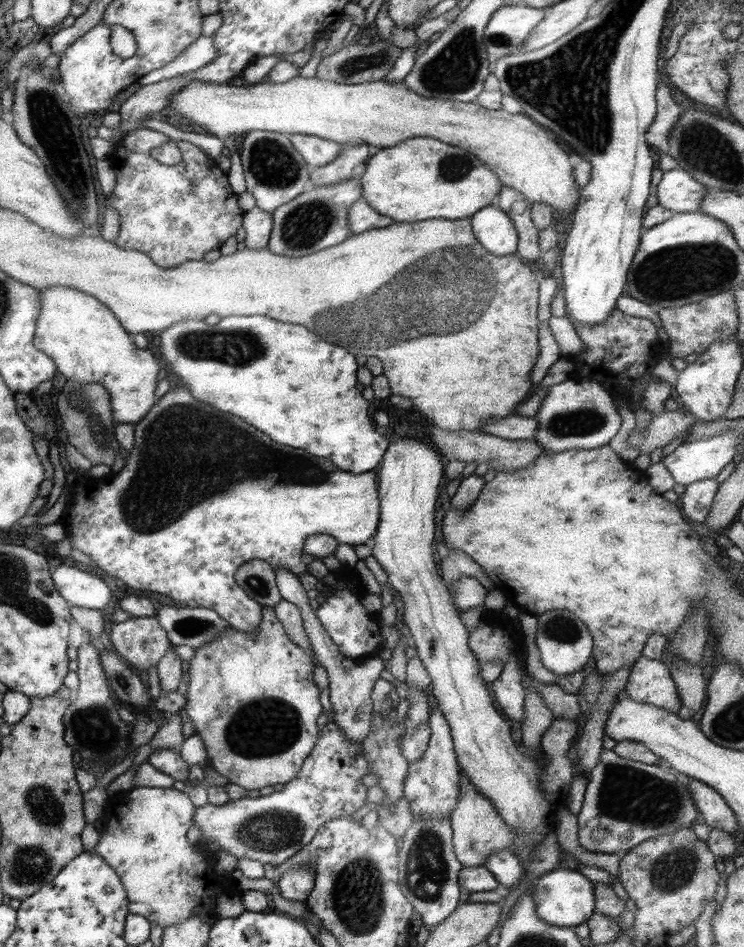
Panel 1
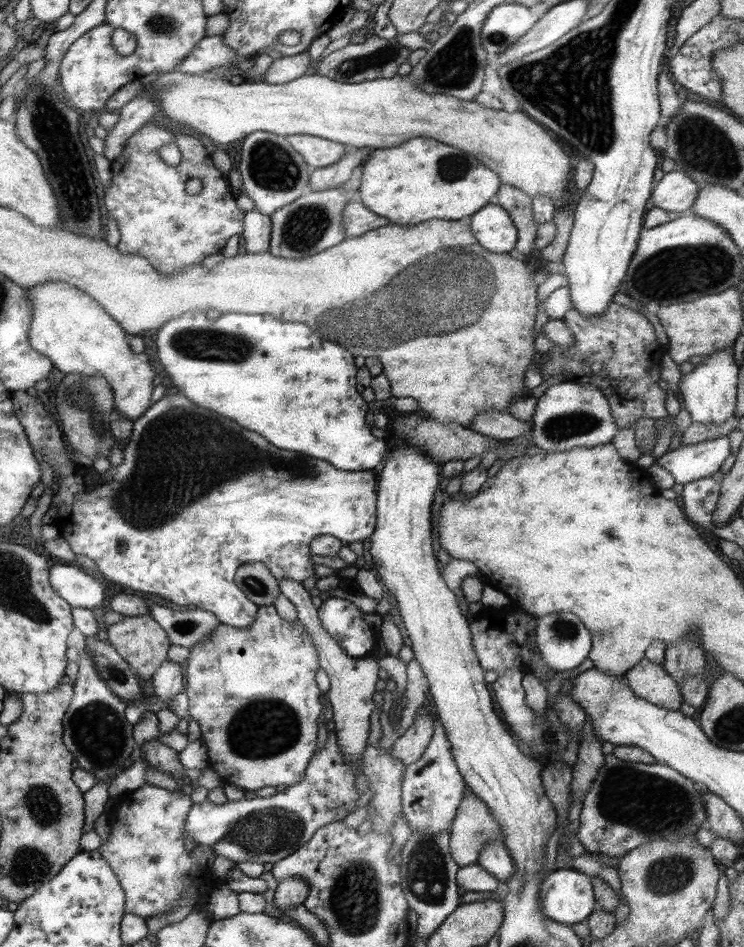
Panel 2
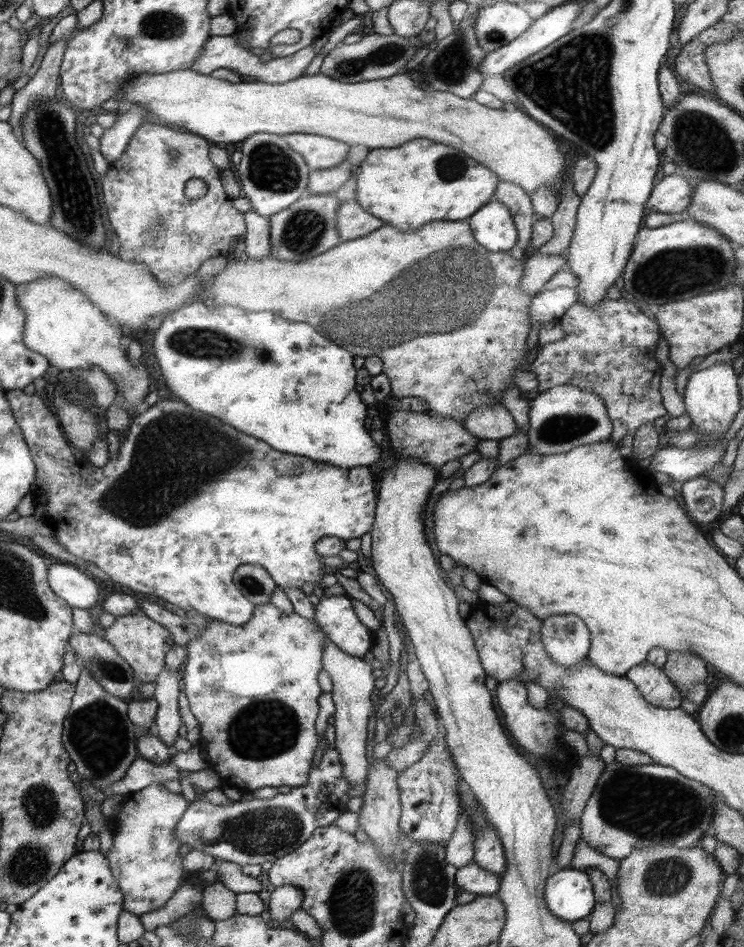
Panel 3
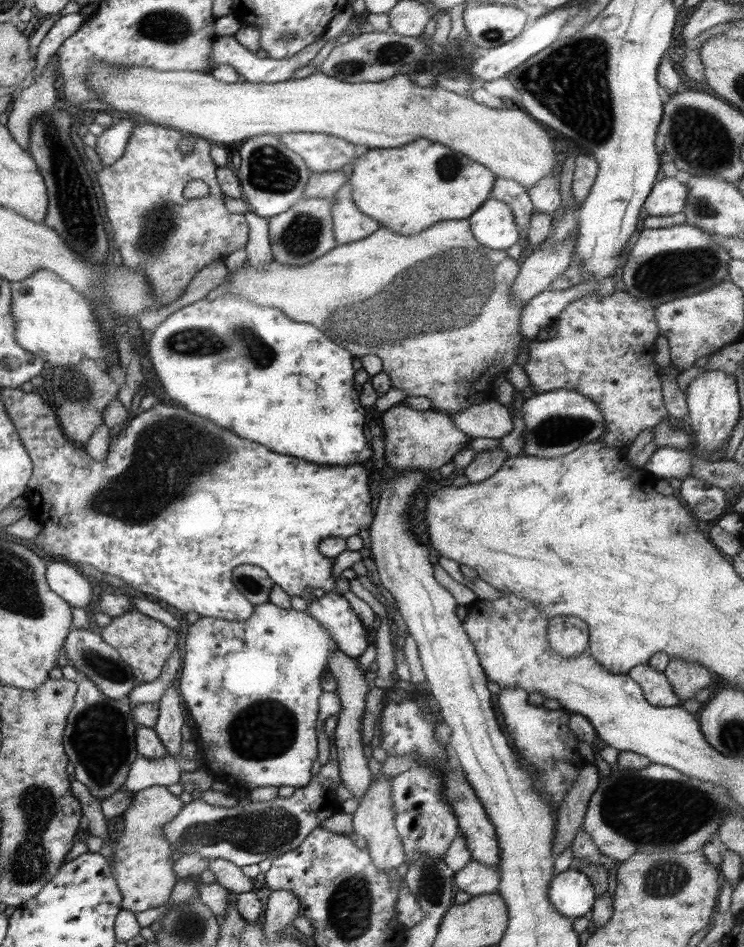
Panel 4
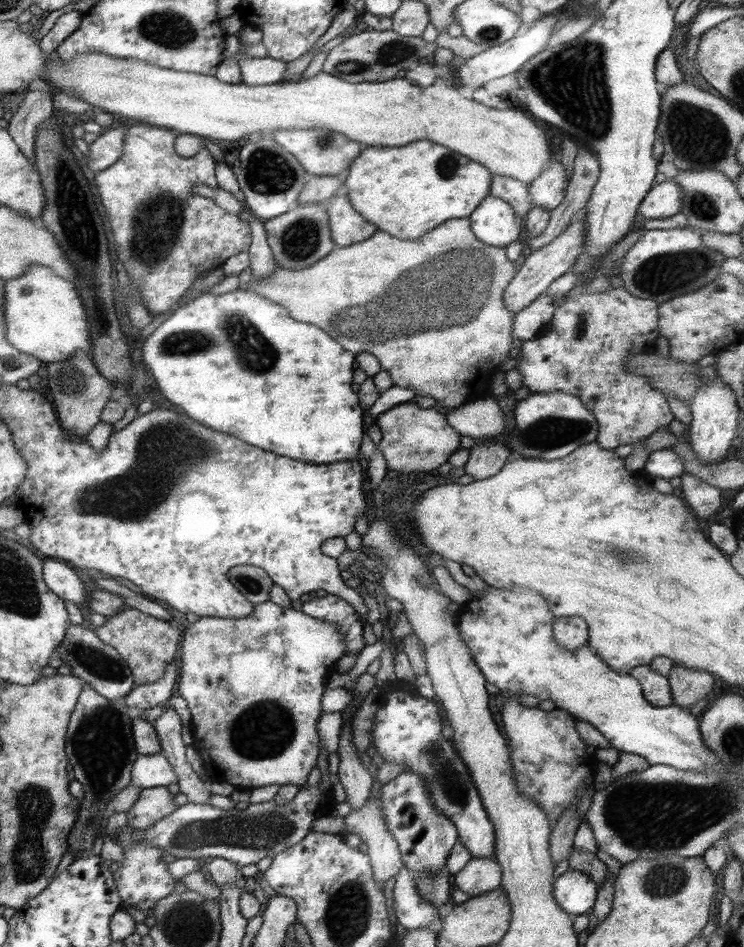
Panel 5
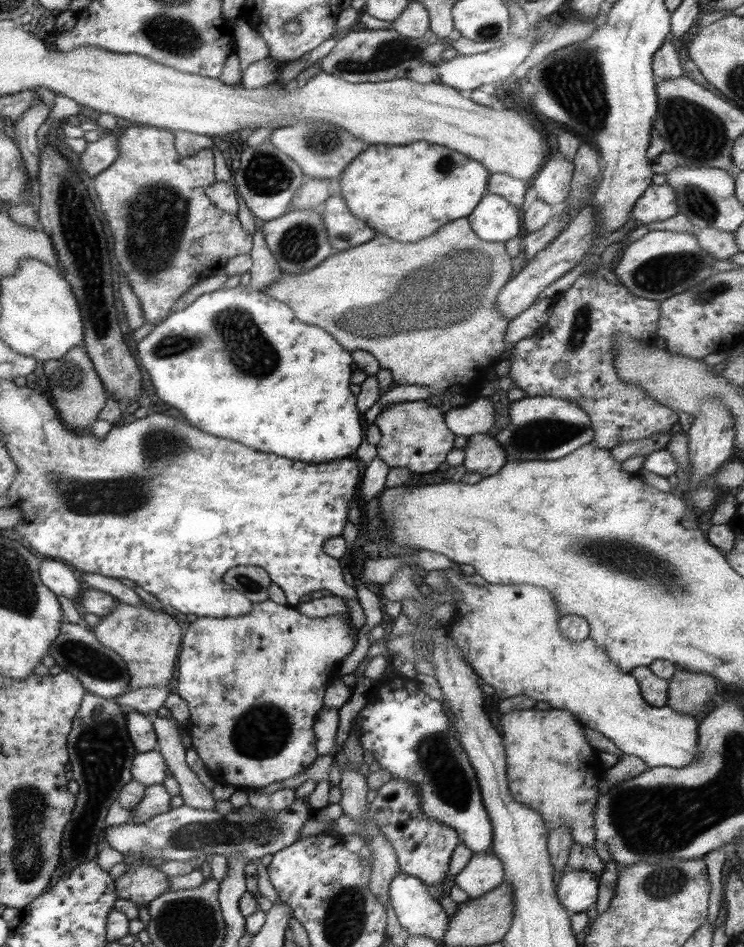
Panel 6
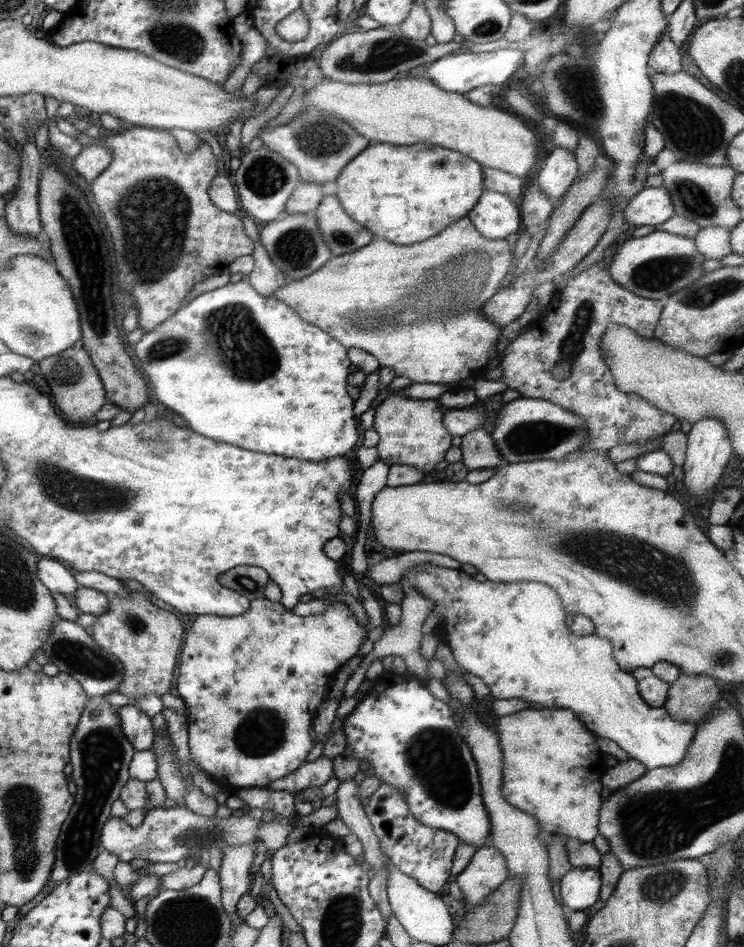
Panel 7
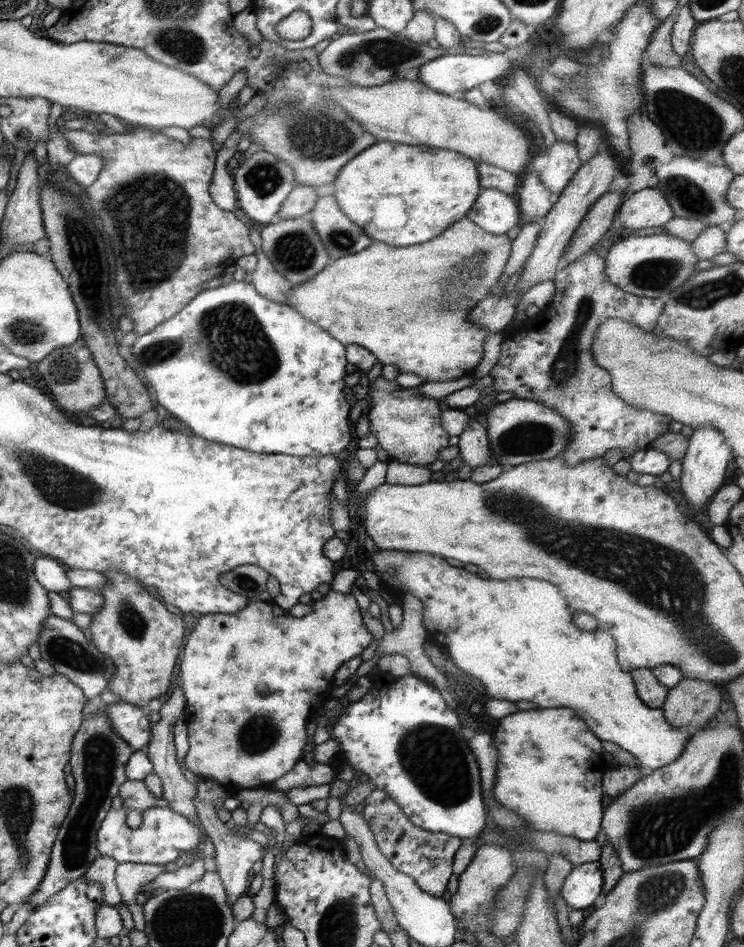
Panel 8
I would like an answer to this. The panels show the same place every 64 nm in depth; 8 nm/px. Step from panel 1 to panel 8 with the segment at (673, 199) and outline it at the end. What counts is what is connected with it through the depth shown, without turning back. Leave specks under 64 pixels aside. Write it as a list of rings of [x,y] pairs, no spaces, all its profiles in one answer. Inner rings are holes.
[[[645,187],[623,200],[616,218],[619,219],[623,232],[632,232],[650,226],[663,226],[672,216],[663,193],[655,187]]]

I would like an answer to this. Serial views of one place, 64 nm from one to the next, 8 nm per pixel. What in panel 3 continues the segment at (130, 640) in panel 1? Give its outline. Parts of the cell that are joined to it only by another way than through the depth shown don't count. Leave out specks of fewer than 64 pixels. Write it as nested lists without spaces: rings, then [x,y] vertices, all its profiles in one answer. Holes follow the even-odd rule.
[[[142,612],[117,617],[112,626],[104,631],[104,640],[131,667],[137,683],[151,683],[155,680],[159,671],[165,667],[165,653],[174,645],[169,632],[164,630],[158,623],[150,620]]]

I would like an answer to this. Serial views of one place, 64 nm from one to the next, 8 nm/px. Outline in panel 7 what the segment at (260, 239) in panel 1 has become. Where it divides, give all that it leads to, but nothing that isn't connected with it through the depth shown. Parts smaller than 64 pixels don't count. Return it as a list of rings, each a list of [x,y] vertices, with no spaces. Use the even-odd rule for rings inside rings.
[[[256,241],[253,251],[253,269],[248,274],[248,283],[257,294],[265,296],[273,296],[273,291],[285,285],[287,279],[279,269],[271,263],[271,257],[267,254],[265,247]]]

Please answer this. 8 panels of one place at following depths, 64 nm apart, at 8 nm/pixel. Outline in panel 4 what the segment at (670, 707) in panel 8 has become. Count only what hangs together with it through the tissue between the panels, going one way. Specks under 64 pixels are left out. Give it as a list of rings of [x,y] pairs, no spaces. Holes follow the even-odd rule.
[[[671,656],[662,673],[671,684],[673,693],[679,698],[680,705],[686,700],[693,699],[701,688],[711,683],[709,671],[699,663],[689,663]]]

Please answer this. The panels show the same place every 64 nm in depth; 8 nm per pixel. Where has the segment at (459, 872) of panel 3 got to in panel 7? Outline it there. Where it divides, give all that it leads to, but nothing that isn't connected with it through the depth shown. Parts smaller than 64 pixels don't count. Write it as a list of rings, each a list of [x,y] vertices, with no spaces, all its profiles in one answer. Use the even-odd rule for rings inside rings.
[[[483,846],[477,849],[467,866],[454,877],[459,889],[461,890],[461,898],[459,901],[465,910],[473,905],[483,902],[487,895],[491,894],[497,887],[508,877],[507,866],[505,866],[505,858],[499,854],[499,850],[492,846]]]

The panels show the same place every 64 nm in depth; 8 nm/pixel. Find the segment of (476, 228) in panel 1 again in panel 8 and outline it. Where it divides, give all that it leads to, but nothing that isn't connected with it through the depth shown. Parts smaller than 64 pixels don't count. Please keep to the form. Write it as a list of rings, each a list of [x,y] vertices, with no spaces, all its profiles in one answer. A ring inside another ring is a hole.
[[[483,188],[466,218],[487,234],[505,234],[519,222],[518,206],[514,196],[495,188]]]

